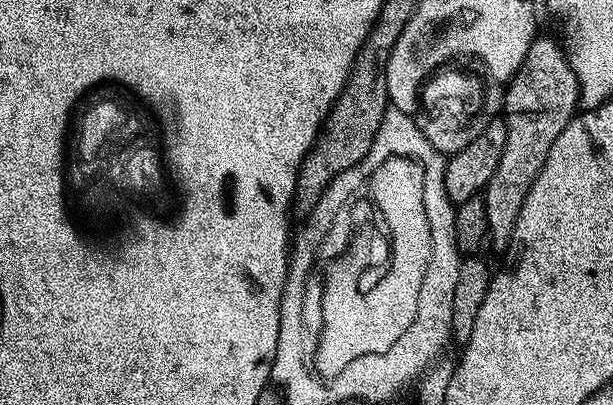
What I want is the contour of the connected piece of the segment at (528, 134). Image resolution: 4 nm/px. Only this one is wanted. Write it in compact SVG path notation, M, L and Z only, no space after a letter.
M544 36L535 38L530 52L526 52L518 72L504 90L502 120L506 124L506 148L502 148L502 160L498 160L494 176L490 176L482 191L486 204L487 241L500 252L508 249L508 241L514 236L514 224L518 224L518 212L522 212L526 192L534 188L534 180L538 180L546 156L550 156L550 144L558 140L558 132L570 124L580 106L578 80L568 62L567 49L557 39L556 42Z

